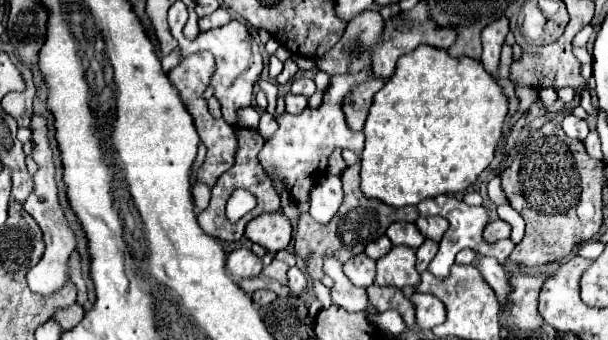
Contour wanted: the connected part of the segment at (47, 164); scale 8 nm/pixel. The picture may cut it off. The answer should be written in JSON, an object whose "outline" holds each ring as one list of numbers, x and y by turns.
{"outline":[[32,116,30,130,32,130,32,158,38,164,38,170,32,176,34,188,28,196,28,200,22,202,22,206,38,222,38,226,44,234,42,238,44,238,44,244,46,244,46,252,44,252,42,260,28,270,26,278,28,278,28,286,30,286,32,292,42,294,42,296,50,296,68,282,68,276,66,276,68,274,68,256,74,252,76,240,74,240,74,232,70,230,70,226,68,226,68,222,66,222,66,218,60,210,60,204,58,204,58,188,56,188,56,180,54,180,52,150,48,146,48,138,46,138,46,118,44,116]]}

